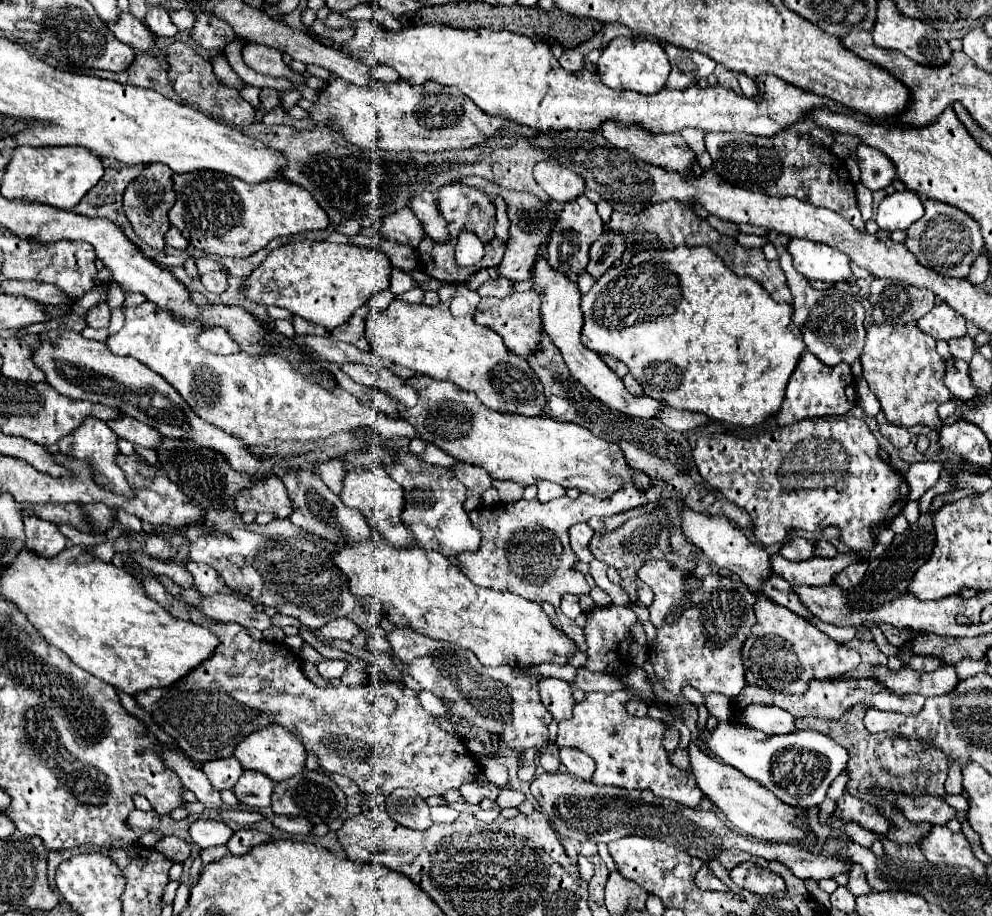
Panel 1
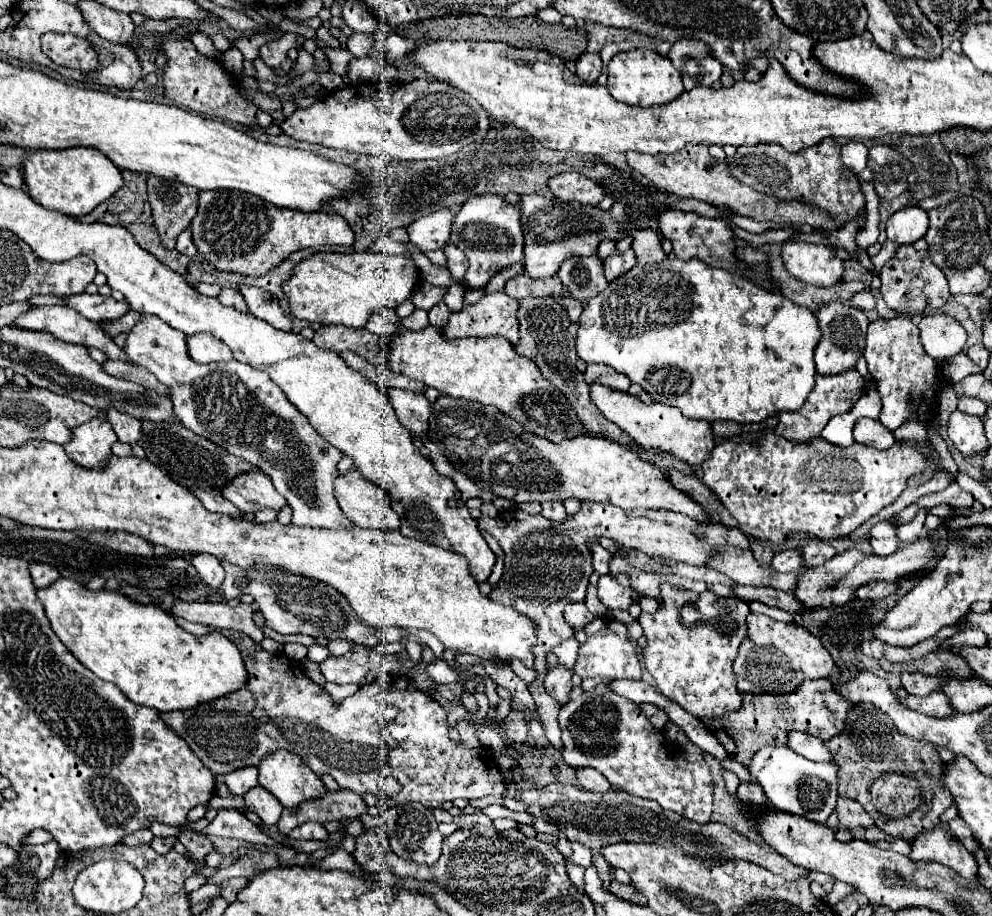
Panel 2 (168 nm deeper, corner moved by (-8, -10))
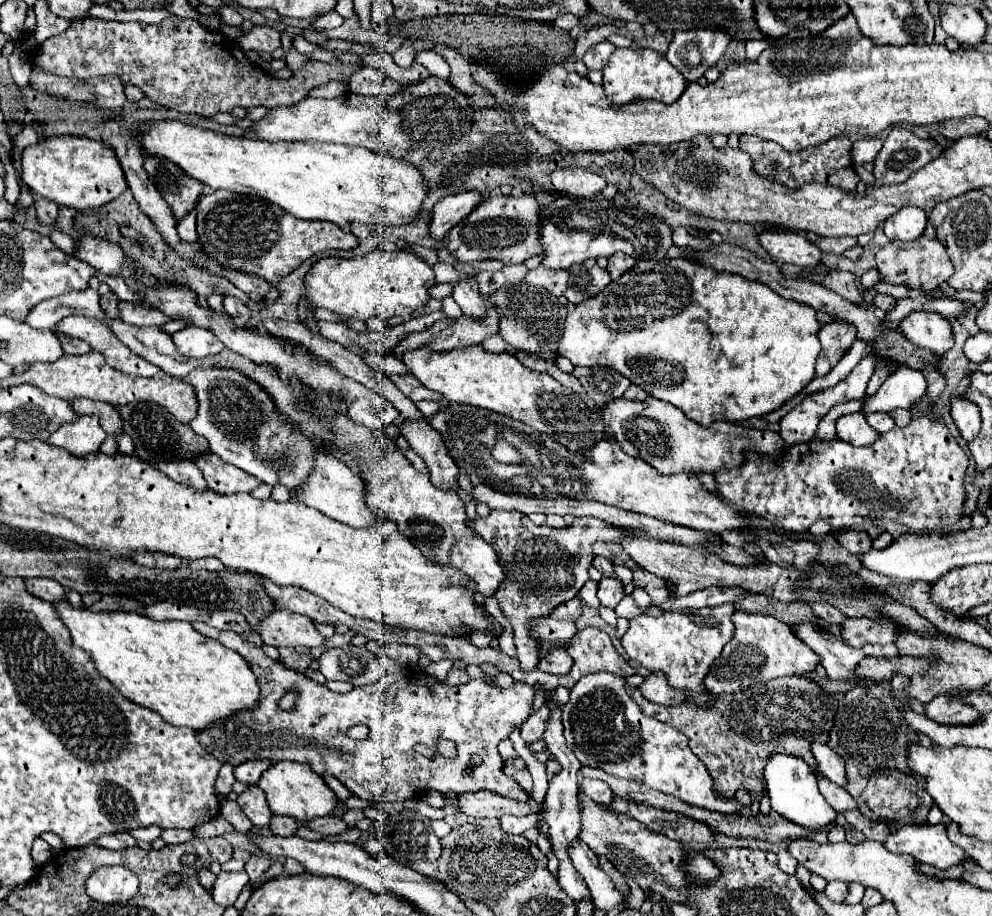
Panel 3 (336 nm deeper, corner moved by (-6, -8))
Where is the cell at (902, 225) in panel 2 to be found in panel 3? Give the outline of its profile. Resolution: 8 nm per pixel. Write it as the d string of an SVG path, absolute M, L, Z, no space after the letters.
M907 206L899 210L899 214L893 214L891 218L887 218L883 226L889 240L915 240L923 234L925 224L927 224L925 210Z

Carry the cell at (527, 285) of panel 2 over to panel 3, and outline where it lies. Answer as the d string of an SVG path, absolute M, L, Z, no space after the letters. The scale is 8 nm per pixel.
M539 266L537 270L527 272L525 284L529 286L543 286L547 292L561 298L567 290L567 272L565 270L547 270L545 266Z

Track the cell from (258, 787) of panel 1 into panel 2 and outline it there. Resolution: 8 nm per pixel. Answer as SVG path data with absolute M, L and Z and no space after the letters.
M255 786L243 798L245 798L245 808L249 812L255 812L265 826L277 824L283 806L279 804L279 800L271 792L267 792L261 786Z

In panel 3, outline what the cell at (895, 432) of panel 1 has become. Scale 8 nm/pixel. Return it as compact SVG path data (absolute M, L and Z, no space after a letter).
M855 412L837 420L837 436L853 446L871 446L881 434L867 426L863 412Z

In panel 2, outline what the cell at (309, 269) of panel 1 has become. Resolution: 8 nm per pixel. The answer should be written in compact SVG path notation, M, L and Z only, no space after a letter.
M319 252L299 262L293 276L283 284L291 314L319 324L343 324L349 328L363 328L367 320L383 310L397 308L411 298L419 270L409 256L363 252L363 254L335 254Z

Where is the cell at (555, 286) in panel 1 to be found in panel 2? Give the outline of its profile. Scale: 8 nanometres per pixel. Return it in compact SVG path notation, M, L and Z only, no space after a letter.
M591 384L591 400L609 422L617 424L623 432L629 434L631 440L635 440L635 444L643 448L667 452L691 466L701 466L709 458L709 452L715 448L715 434L711 430L711 424L705 420L685 418L675 406L667 406L659 402L643 404L641 400L637 400L637 396L631 396L627 392L617 392L601 384Z

